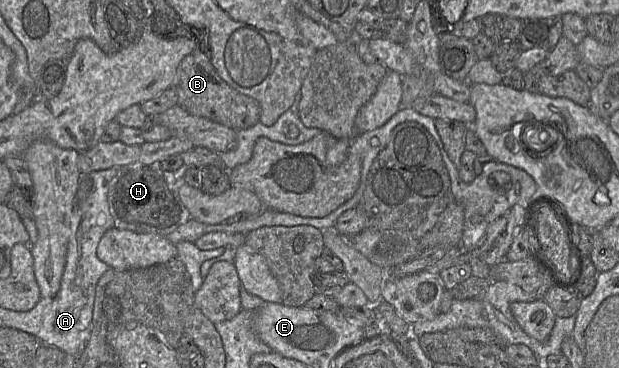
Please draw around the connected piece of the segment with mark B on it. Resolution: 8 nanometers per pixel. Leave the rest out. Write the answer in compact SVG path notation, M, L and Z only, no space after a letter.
M196 43L196 51L185 56L176 72L176 77L174 79L174 85L170 88L174 88L178 95L178 105L180 105L188 113L208 118L214 122L220 123L226 127L232 128L234 130L246 129L255 125L260 118L261 107L259 102L245 94L238 92L229 86L217 73L214 66L210 62L206 54L200 53Z

